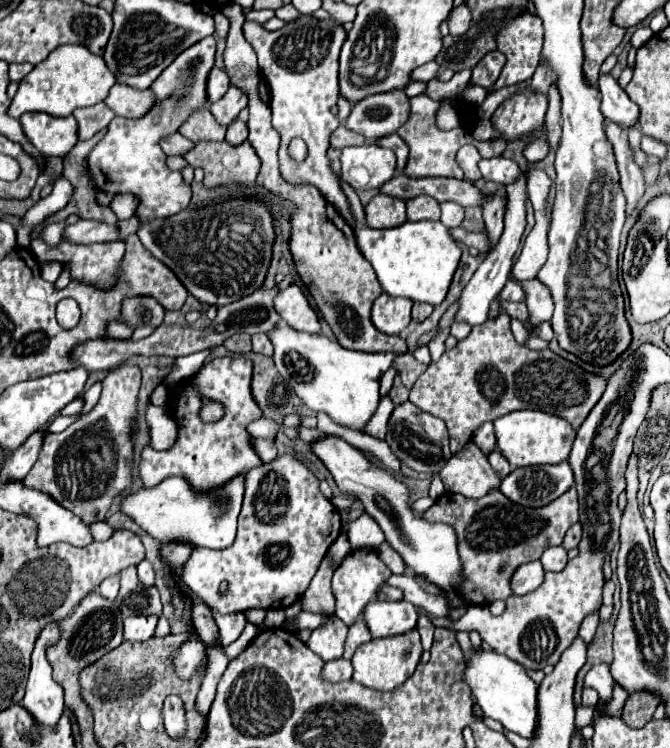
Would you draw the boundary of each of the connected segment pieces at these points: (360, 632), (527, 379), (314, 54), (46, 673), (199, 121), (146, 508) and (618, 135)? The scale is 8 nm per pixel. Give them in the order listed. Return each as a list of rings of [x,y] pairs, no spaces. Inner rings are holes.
[[[358,619],[354,625],[350,625],[350,631],[348,631],[348,637],[346,637],[346,643],[344,643],[344,655],[342,657],[344,659],[352,659],[356,647],[362,645],[362,643],[366,643],[366,641],[370,641],[370,639],[372,639],[372,635],[370,635],[368,627],[364,625],[362,619]]]
[[[500,313],[472,327],[466,339],[458,341],[454,349],[444,351],[438,363],[430,363],[410,389],[410,401],[440,417],[450,433],[450,451],[460,451],[482,423],[518,409],[552,413],[578,429],[598,403],[604,387],[606,379],[602,375],[584,371],[550,349],[532,351],[518,345],[510,331],[510,317]]]
[[[302,15],[294,23],[278,31],[266,31],[260,23],[244,23],[244,37],[258,53],[260,71],[270,89],[270,109],[272,109],[272,127],[280,133],[280,173],[288,183],[310,183],[320,189],[320,193],[340,211],[340,215],[350,223],[352,211],[346,195],[338,185],[338,175],[332,173],[326,151],[330,147],[330,133],[340,125],[330,107],[336,105],[340,97],[338,85],[338,55],[346,39],[342,25],[328,21],[316,21],[310,15]],[[318,29],[318,45],[316,45]],[[292,137],[300,137],[308,145],[308,157],[302,163],[296,163],[288,157],[288,143]]]
[[[50,623],[38,637],[32,653],[32,669],[26,685],[26,695],[22,699],[24,709],[34,717],[36,723],[56,727],[64,713],[62,689],[52,679],[52,667],[46,661],[44,649],[58,639],[58,623]]]
[[[204,109],[196,111],[196,115],[192,115],[192,119],[184,123],[184,127],[180,127],[180,133],[194,143],[202,143],[202,141],[224,141],[226,129],[216,123],[208,109]]]
[[[168,477],[152,489],[136,489],[120,499],[120,511],[132,517],[140,529],[158,539],[166,541],[188,541],[192,545],[210,547],[210,549],[226,549],[236,539],[236,519],[240,513],[244,495],[242,477],[232,479],[228,487],[220,491],[212,491],[208,495],[198,495],[188,487],[184,479]]]
[[[606,121],[606,137],[614,147],[614,155],[620,171],[620,185],[626,197],[626,215],[632,215],[638,209],[638,201],[644,195],[644,177],[640,167],[632,159],[632,151],[624,131],[614,123]]]

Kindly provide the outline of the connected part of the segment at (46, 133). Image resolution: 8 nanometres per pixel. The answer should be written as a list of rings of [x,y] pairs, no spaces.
[[[24,113],[20,117],[26,139],[44,157],[64,157],[76,145],[76,119],[48,113]]]

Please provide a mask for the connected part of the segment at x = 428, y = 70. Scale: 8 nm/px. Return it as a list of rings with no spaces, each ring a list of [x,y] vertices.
[[[430,61],[430,63],[414,69],[414,71],[410,73],[410,79],[412,79],[412,81],[424,81],[424,83],[426,83],[426,81],[430,81],[430,79],[436,77],[438,69],[440,69],[440,67],[438,67],[434,61]]]

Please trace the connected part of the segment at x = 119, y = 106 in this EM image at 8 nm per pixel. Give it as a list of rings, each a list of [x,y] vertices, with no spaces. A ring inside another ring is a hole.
[[[116,83],[110,89],[110,95],[104,101],[118,117],[140,117],[148,107],[152,107],[154,99],[152,93],[146,91],[136,91],[132,87],[124,87],[122,83]]]

